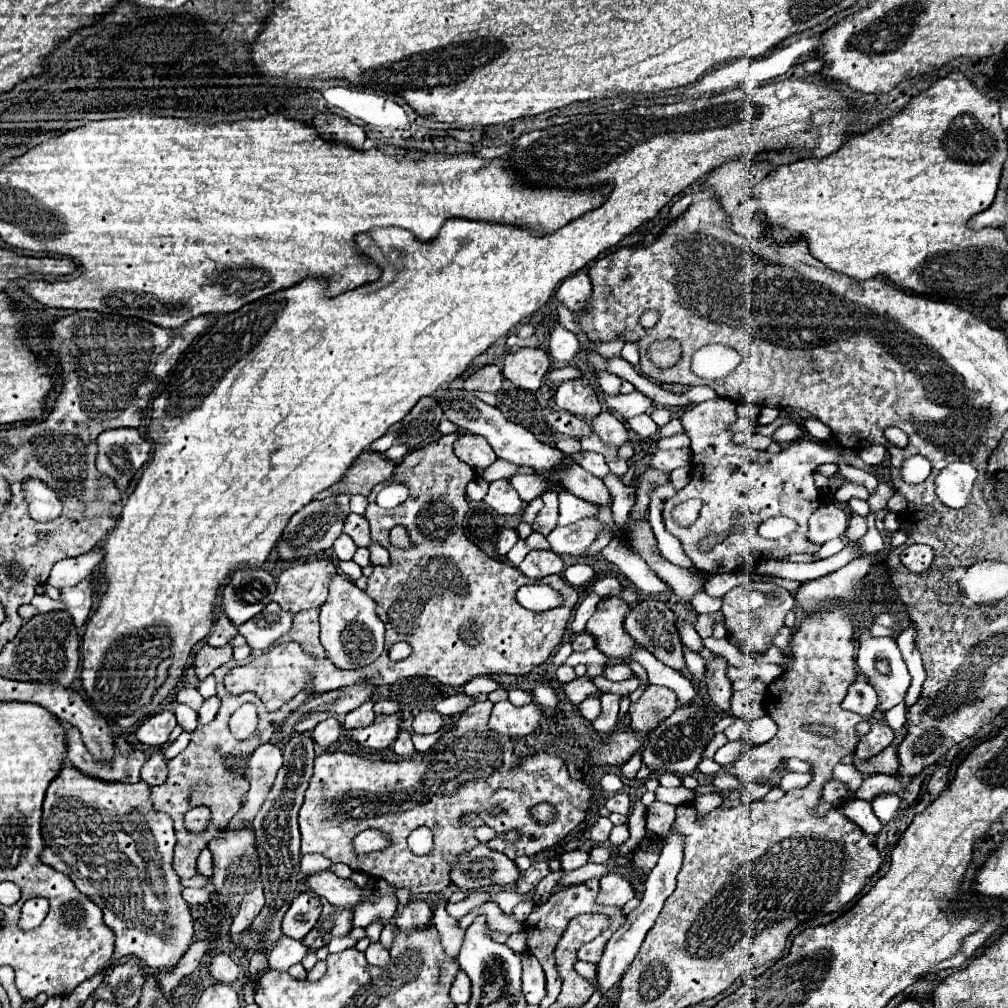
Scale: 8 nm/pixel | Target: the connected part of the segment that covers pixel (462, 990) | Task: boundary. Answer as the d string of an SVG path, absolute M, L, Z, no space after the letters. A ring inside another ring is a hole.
M459 969L453 983L451 983L451 989L449 989L449 997L455 1005L459 1003L467 1003L469 1001L469 991L471 991L471 983L469 983L469 977Z

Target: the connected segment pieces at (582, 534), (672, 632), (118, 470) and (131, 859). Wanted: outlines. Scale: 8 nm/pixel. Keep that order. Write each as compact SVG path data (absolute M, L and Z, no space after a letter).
M597 517L581 519L567 527L555 527L547 535L547 541L551 545L551 551L555 551L557 555L585 555L589 545L599 537L601 527L603 525Z
M645 599L639 601L635 607L631 607L631 611L625 617L625 631L641 645L645 647L649 653L653 653L661 663L681 671L683 675L689 675L687 667L685 667L685 659L683 659L683 643L679 639L679 631L677 631L677 619L675 613L663 603L663 601L655 601L655 599Z
M119 427L97 435L97 469L115 479L115 485L125 491L133 475L149 459L149 443L137 429Z
M63 761L61 771L49 783L43 801L41 835L45 839L43 863L69 875L77 889L89 895L101 909L105 923L115 933L113 959L135 955L145 961L155 975L173 971L193 941L193 917L189 905L181 897L181 879L173 869L175 833L169 815L153 811L149 803L149 785L139 783L109 783L89 777Z

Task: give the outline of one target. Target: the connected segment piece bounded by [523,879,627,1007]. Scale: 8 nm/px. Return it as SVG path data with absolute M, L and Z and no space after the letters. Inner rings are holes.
M591 879L591 881L585 881L585 883L579 883L579 885L571 885L569 889L561 889L561 891L555 891L545 903L537 903L533 907L533 911L529 913L527 921L523 923L523 929L525 929L525 935L527 935L527 949L531 955L535 955L547 975L547 995L541 999L539 1007L549 1007L559 991L561 991L561 981L559 981L559 975L557 975L557 969L555 969L555 961L553 961L553 945L557 945L557 939L561 937L561 931L565 929L565 923L569 923L569 919L581 915L581 913L605 913L613 919L613 923L609 925L609 929L605 933L601 933L597 939L587 943L585 947L581 947L577 953L578 960L586 961L589 963L599 963L603 951L605 951L605 943L609 941L609 937L617 931L617 927L621 927L625 921L627 921L627 915L623 913L621 907L609 907L609 905L599 905L597 903L597 895L599 895L599 881L597 879Z

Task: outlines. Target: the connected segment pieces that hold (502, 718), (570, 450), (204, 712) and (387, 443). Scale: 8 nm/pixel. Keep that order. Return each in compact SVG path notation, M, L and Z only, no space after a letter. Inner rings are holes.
M501 701L493 705L489 727L499 735L517 739L533 733L539 725L539 719L541 719L541 711L535 703L529 703L525 707L515 707L509 701Z
M561 437L561 439L557 439L555 447L559 451L563 451L565 455L573 455L573 453L579 453L581 451L581 443L579 443L577 437Z
M217 695L205 699L205 703L203 703L201 709L199 709L199 723L205 725L205 723L213 721L215 715L217 715L217 711L219 711L219 707L221 707L221 699L219 699Z
M392 431L374 441L367 449L383 453L391 446L393 446L397 442L397 439L398 439L397 432Z

